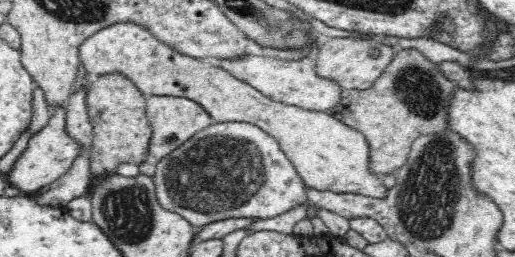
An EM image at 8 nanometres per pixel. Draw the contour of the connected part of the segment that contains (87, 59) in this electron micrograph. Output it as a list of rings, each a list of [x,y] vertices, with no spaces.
[[[118,23],[95,33],[79,46],[78,59],[92,79],[107,74],[120,74],[128,78],[144,96],[177,96],[195,101],[210,114],[213,123],[243,121],[258,126],[277,141],[310,188],[362,194],[373,198],[383,198],[387,194],[388,190],[383,185],[382,178],[370,173],[369,147],[362,132],[343,124],[330,112],[307,110],[273,101],[246,82],[231,76],[222,68],[217,68],[211,61],[181,54],[174,48],[161,44],[147,29],[137,24]]]

